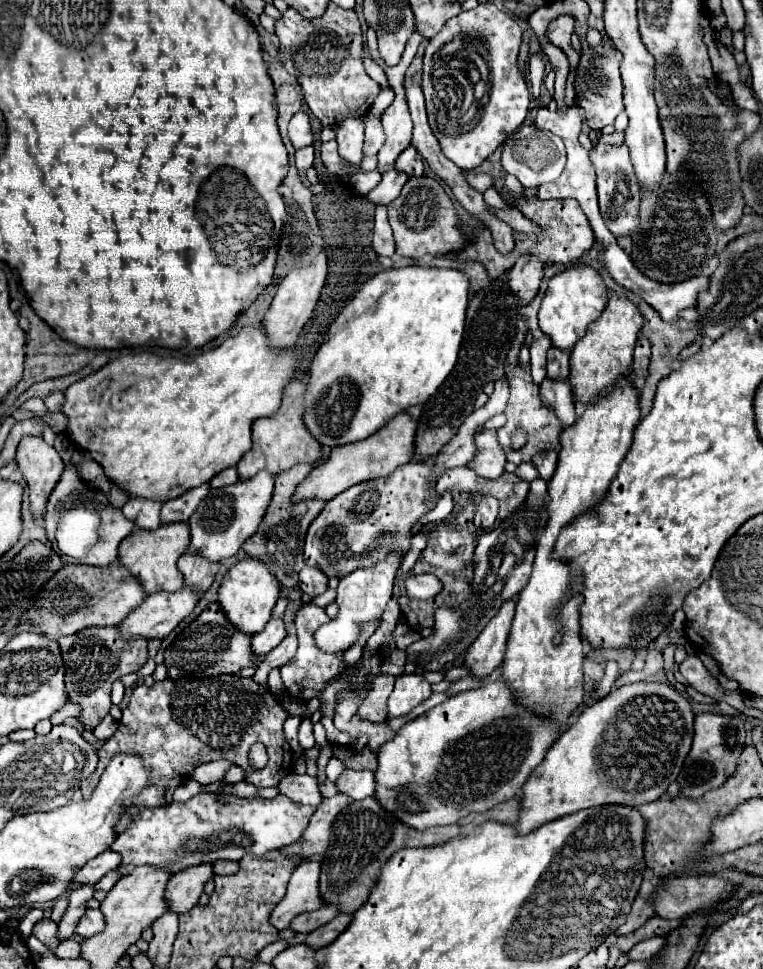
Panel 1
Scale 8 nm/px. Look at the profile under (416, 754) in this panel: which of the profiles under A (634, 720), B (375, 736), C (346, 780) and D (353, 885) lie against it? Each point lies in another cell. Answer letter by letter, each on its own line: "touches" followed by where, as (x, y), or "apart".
A: touches (551, 746)
B: touches (385, 742)
C: touches (375, 783)
D: touches (405, 822)

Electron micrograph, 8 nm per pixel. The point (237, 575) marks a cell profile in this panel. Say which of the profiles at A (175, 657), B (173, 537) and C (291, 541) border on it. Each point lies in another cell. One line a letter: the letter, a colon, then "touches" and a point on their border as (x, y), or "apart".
A: touches (231, 620)
B: apart
C: touches (268, 568)

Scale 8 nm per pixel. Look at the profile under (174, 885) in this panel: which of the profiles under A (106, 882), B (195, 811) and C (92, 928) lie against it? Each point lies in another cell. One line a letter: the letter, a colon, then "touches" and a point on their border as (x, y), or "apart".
A: apart
B: touches (193, 864)
C: apart

